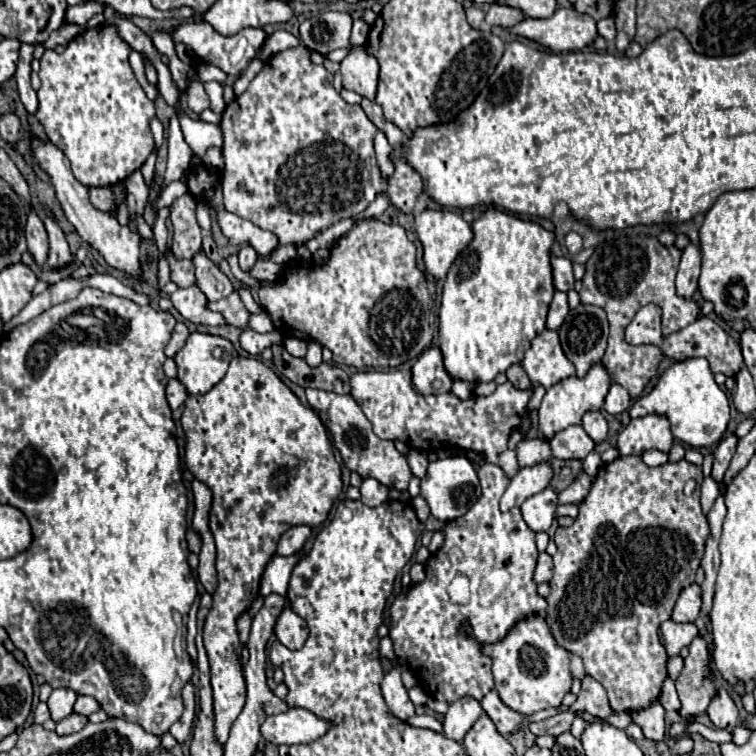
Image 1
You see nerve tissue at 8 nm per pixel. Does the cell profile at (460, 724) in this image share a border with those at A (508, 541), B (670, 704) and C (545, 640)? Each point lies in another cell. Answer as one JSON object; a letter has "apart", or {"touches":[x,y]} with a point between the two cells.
{"A":{"touches":[464,696]},"B":"apart","C":"apart"}

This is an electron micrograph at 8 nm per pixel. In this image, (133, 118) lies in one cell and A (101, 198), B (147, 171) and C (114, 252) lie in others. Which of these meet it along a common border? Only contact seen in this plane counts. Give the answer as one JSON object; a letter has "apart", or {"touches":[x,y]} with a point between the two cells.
{"A":{"touches":[101,186]},"B":{"touches":[146,159]},"C":{"touches":[70,164]}}

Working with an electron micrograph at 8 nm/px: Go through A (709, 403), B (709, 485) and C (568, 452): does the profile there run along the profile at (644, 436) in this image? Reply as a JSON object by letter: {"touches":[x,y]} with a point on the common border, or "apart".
{"A":{"touches":[661,416]},"B":"apart","C":"apart"}

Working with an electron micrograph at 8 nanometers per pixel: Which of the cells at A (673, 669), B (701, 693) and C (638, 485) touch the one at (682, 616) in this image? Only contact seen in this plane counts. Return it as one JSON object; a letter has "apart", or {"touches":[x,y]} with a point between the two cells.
{"A":"apart","B":"apart","C":{"touches":[677,598]}}

